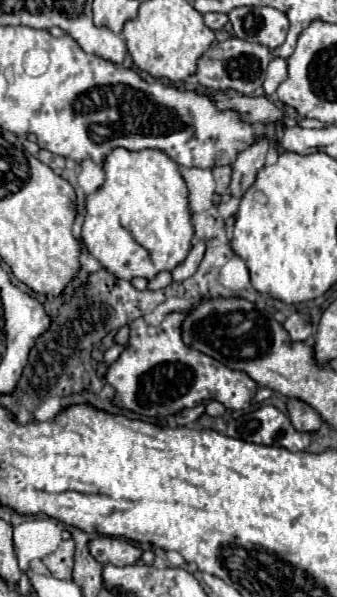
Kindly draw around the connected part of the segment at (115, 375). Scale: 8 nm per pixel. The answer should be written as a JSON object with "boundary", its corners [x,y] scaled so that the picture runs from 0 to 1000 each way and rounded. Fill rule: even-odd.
{"boundary":[[[504,523],[481,543],[451,546],[433,543],[427,533],[409,533],[386,543],[386,570],[368,583],[368,590],[356,593],[356,600],[315,620],[315,643],[326,643],[344,657],[338,657],[338,680],[404,690],[427,700],[493,700],[493,697],[516,697],[528,690],[540,690],[546,683],[576,683],[582,677],[611,677],[623,670],[647,670],[653,677],[665,677],[682,687],[718,687],[742,680],[748,663],[766,653],[766,643],[748,640],[748,633],[724,623],[700,623],[671,616],[659,606],[564,583],[546,576],[540,570],[540,539],[552,536],[552,523]]]}

